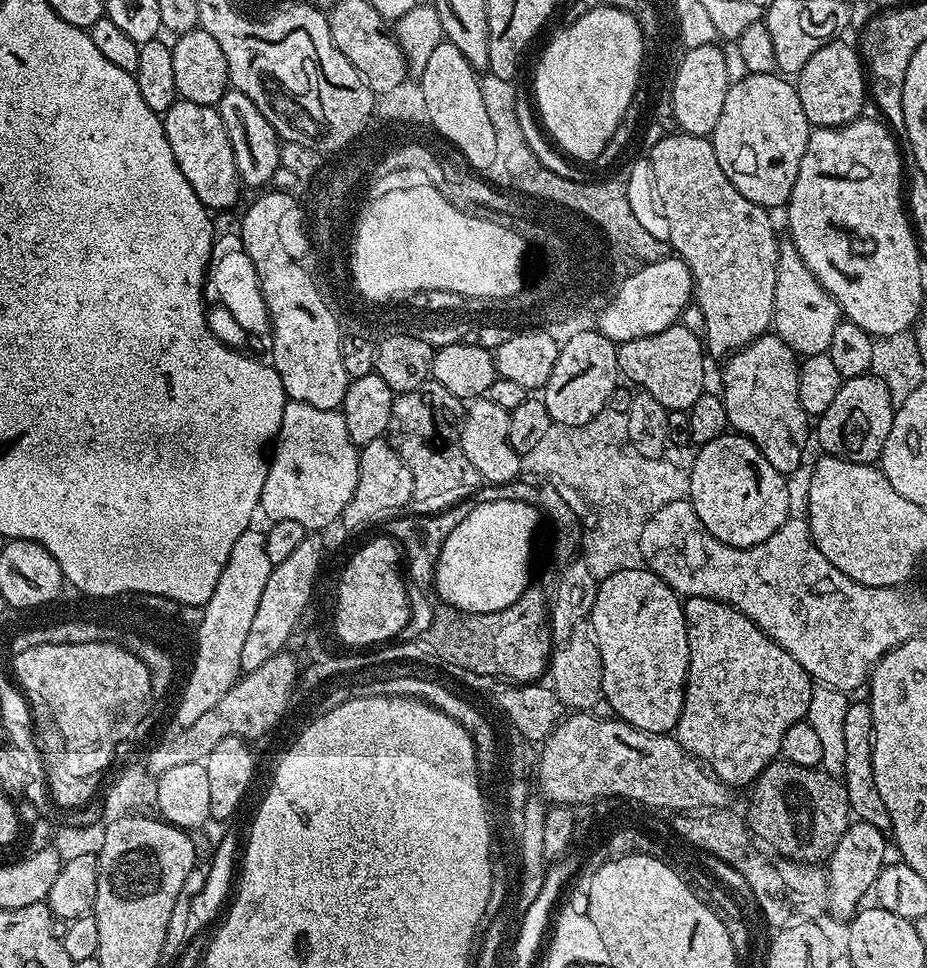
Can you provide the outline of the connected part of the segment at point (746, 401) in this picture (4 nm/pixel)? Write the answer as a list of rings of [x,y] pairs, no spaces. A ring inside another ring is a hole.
[[[775,334],[759,336],[738,351],[732,353],[723,361],[724,364],[724,392],[722,399],[726,406],[728,422],[733,433],[752,440],[762,450],[766,462],[774,466],[774,470],[791,474],[804,460],[804,447],[810,440],[810,417],[806,410],[802,410],[802,402],[798,402],[798,374],[800,366],[795,352],[782,342]]]

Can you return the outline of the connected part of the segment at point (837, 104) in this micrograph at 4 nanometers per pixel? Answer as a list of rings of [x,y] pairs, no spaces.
[[[837,38],[810,54],[810,62],[806,62],[795,77],[796,93],[802,102],[802,110],[806,110],[809,125],[840,128],[851,120],[861,119],[864,100],[866,104],[866,68],[859,51],[842,41]]]

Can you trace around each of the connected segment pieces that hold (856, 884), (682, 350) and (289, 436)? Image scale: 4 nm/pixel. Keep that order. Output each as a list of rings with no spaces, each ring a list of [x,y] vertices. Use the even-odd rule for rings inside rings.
[[[856,820],[848,825],[841,840],[826,861],[828,878],[827,911],[833,912],[843,922],[851,921],[861,907],[864,895],[873,891],[878,874],[889,859],[890,840],[883,829],[870,826],[870,822]]]
[[[678,322],[671,324],[658,334],[634,338],[630,342],[619,345],[616,349],[616,357],[620,367],[620,376],[628,379],[629,385],[636,384],[632,386],[650,394],[650,398],[658,398],[660,405],[671,411],[687,412],[706,391],[706,384],[704,384],[705,345],[697,333],[686,330],[686,326]]]
[[[289,400],[282,410],[282,426],[274,441],[259,511],[265,512],[269,521],[298,522],[298,526],[305,530],[328,528],[332,523],[335,525],[342,510],[346,510],[346,502],[350,502],[350,494],[354,494],[354,486],[358,486],[359,461],[358,445],[348,437],[343,411],[335,408],[318,410],[318,406],[306,406],[297,400]]]

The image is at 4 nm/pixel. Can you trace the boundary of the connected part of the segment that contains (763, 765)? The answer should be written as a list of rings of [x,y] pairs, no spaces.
[[[690,596],[683,601],[684,617],[688,623],[688,681],[684,684],[684,705],[680,711],[680,717],[674,729],[676,741],[685,748],[694,759],[700,761],[712,775],[718,777],[720,781],[728,785],[729,789],[736,788],[747,789],[753,785],[757,778],[770,764],[780,756],[780,747],[782,746],[782,737],[794,722],[805,719],[808,715],[810,698],[814,681],[808,675],[806,670],[794,659],[782,646],[775,644],[764,631],[759,628],[755,622],[746,619],[737,608],[732,608],[728,604],[723,604],[720,600],[711,600],[701,596]]]

